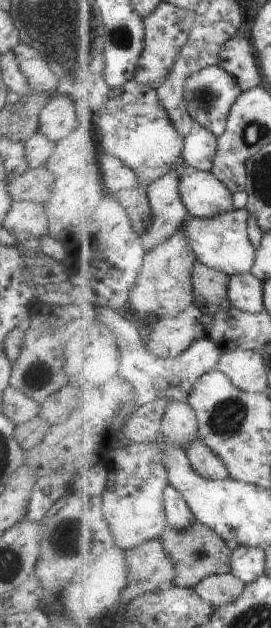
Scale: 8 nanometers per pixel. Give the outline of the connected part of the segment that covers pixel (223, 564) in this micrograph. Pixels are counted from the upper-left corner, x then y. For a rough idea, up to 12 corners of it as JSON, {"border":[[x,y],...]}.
{"border":[[200,520],[168,524],[163,540],[179,586],[233,573],[234,550]]}

